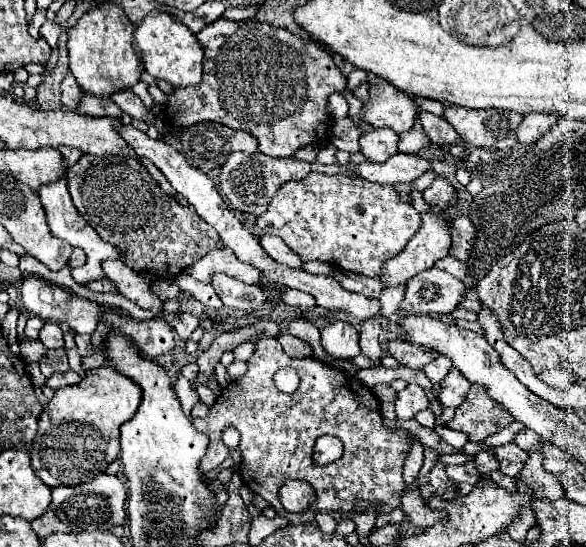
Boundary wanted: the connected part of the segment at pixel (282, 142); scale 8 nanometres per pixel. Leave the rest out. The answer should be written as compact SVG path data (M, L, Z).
M223 18L203 28L197 34L197 40L205 52L203 80L193 90L175 90L175 94L169 96L165 114L173 124L191 126L197 122L219 122L249 132L259 140L259 152L267 156L293 156L309 144L325 146L329 142L331 116L327 114L327 102L333 92L347 90L347 78L335 66L333 58L315 42L305 42L287 30L269 24L251 20L231 22Z

